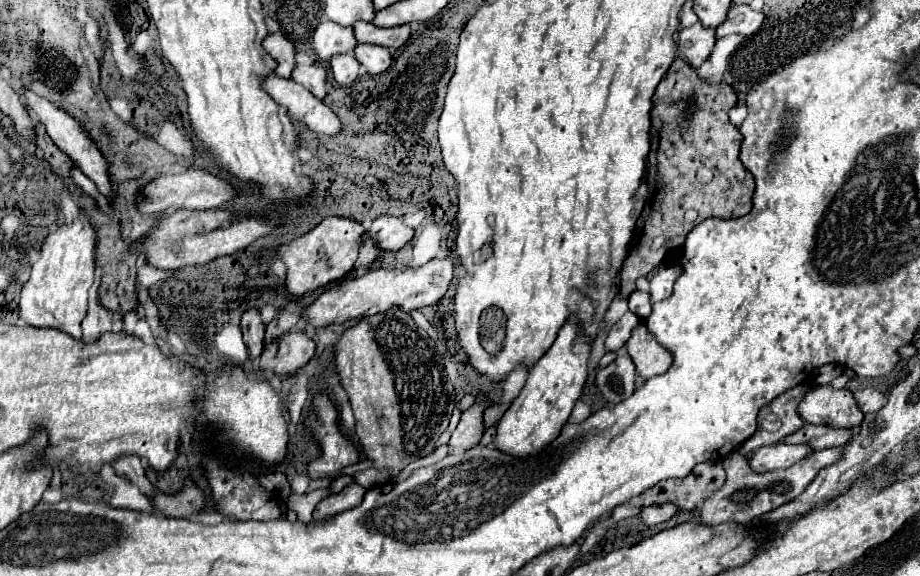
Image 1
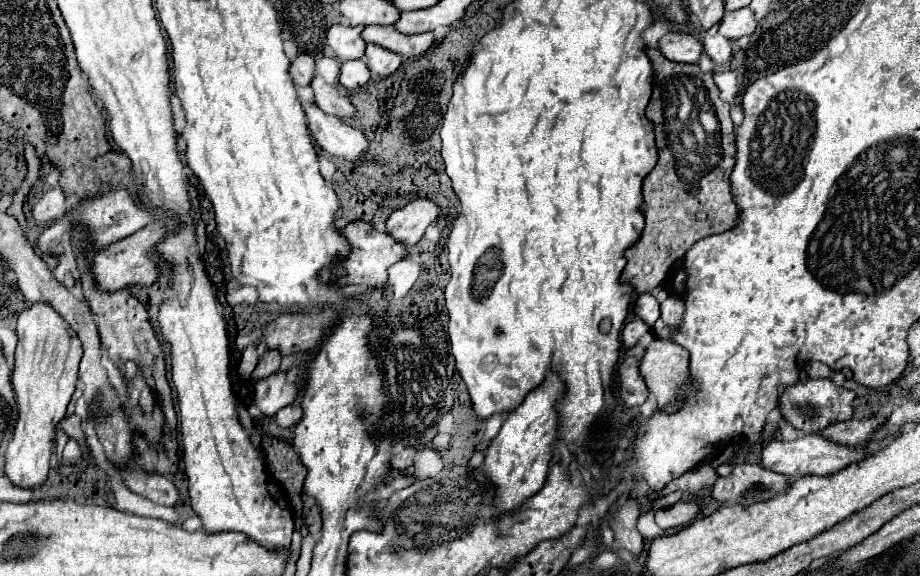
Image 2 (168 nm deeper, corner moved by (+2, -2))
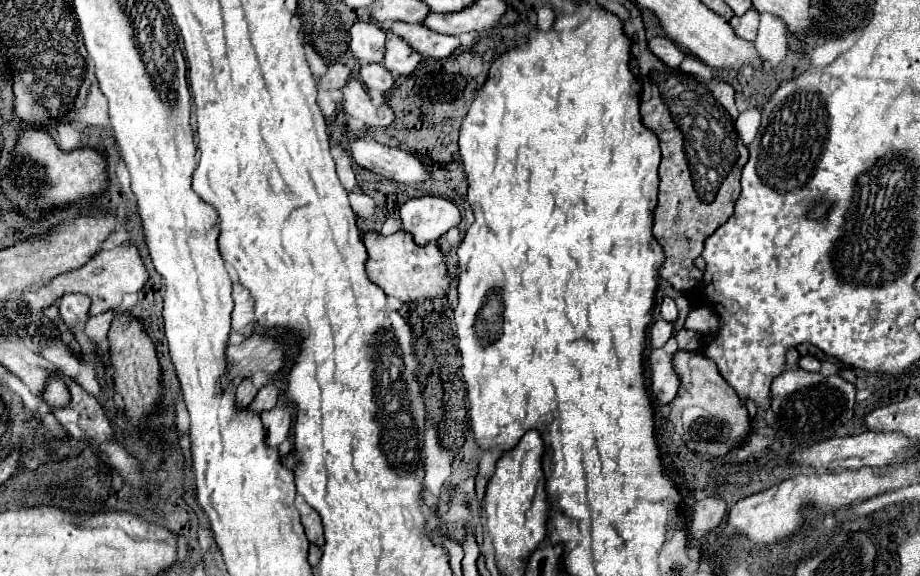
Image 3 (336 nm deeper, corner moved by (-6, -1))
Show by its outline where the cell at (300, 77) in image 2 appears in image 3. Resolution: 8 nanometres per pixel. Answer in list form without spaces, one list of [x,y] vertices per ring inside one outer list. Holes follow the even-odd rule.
[[[336,63],[328,67],[328,73],[320,79],[320,85],[322,89],[328,89],[328,91],[342,89],[348,83],[348,79],[350,79],[350,69],[342,63]]]

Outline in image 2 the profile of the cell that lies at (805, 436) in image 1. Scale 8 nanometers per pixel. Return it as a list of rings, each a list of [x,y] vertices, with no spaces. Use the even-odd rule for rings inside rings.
[[[862,418],[862,420],[848,420],[838,422],[820,432],[830,442],[838,442],[842,446],[864,446],[874,430],[884,422],[884,418]]]

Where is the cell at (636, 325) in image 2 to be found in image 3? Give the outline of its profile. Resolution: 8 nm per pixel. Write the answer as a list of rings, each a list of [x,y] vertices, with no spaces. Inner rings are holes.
[[[656,321],[652,327],[650,327],[650,345],[656,349],[656,347],[664,347],[664,343],[674,337],[676,331],[674,331],[674,323],[670,321]]]

